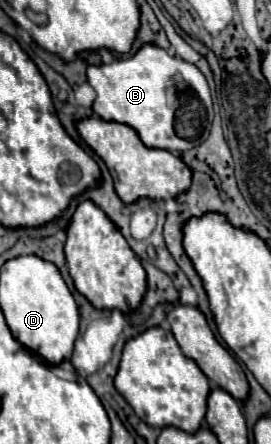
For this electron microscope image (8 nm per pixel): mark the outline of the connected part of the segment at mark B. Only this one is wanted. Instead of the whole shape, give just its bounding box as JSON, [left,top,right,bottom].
[87,44,213,154]

